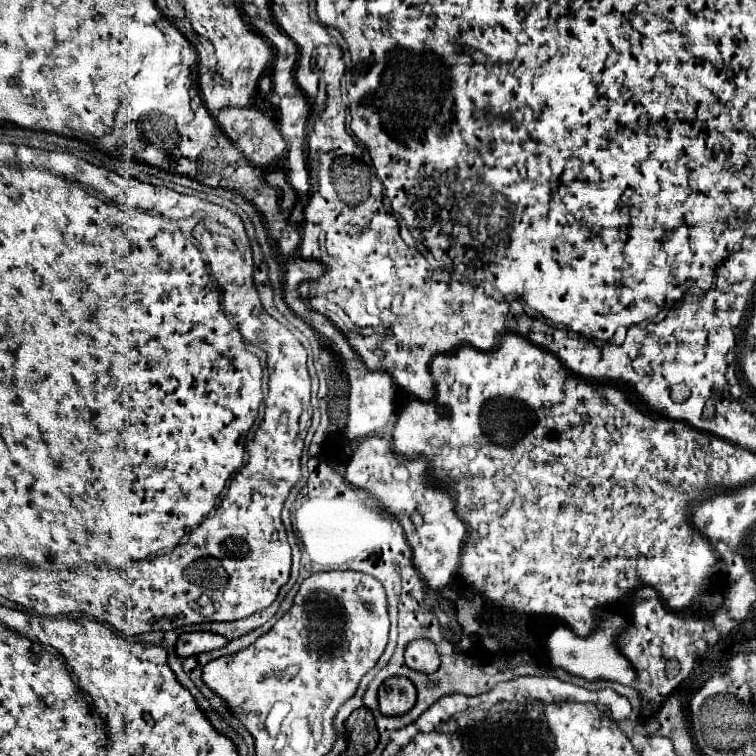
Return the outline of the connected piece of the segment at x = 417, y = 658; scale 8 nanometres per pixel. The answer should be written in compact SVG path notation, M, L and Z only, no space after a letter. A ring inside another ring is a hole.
M415 639L405 649L405 663L415 671L433 673L441 665L441 659L431 639Z

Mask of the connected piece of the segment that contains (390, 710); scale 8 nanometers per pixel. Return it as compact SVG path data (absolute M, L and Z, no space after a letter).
M389 677L379 687L379 709L385 715L407 713L415 705L415 685L407 677Z

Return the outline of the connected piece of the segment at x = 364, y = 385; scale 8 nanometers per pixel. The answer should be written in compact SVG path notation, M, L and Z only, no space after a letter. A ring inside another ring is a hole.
M361 361L359 369L347 369L349 385L351 385L351 397L349 397L349 423L347 423L347 437L367 437L379 431L387 425L389 417L395 413L395 383L389 377L389 373L383 371L369 371L365 363Z

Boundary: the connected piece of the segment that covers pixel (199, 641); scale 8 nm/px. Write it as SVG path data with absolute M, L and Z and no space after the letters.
M193 631L193 633L183 633L177 639L175 651L181 659L185 659L185 657L191 657L191 655L197 655L197 653L221 649L227 643L229 641L223 635L215 635L215 633L209 633L209 631Z

